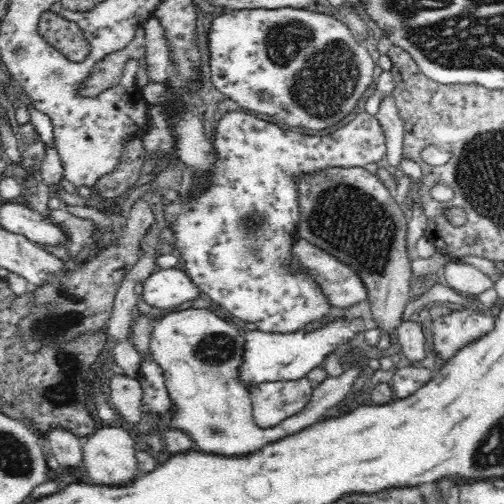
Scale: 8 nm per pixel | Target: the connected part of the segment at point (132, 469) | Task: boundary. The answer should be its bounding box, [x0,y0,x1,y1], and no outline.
[82,426,142,484]

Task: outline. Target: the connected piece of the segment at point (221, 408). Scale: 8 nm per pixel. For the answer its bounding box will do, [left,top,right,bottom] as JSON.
[149,305,369,456]

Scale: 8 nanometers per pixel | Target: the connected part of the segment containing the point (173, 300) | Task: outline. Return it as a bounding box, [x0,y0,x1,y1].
[142,266,204,309]

